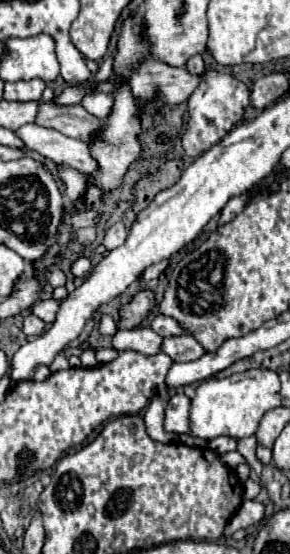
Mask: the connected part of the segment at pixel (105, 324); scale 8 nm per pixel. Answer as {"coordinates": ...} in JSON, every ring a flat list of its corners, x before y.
{"coordinates":[[101,314,98,330,103,335,113,336,117,332,117,326,114,318,109,314]]}

